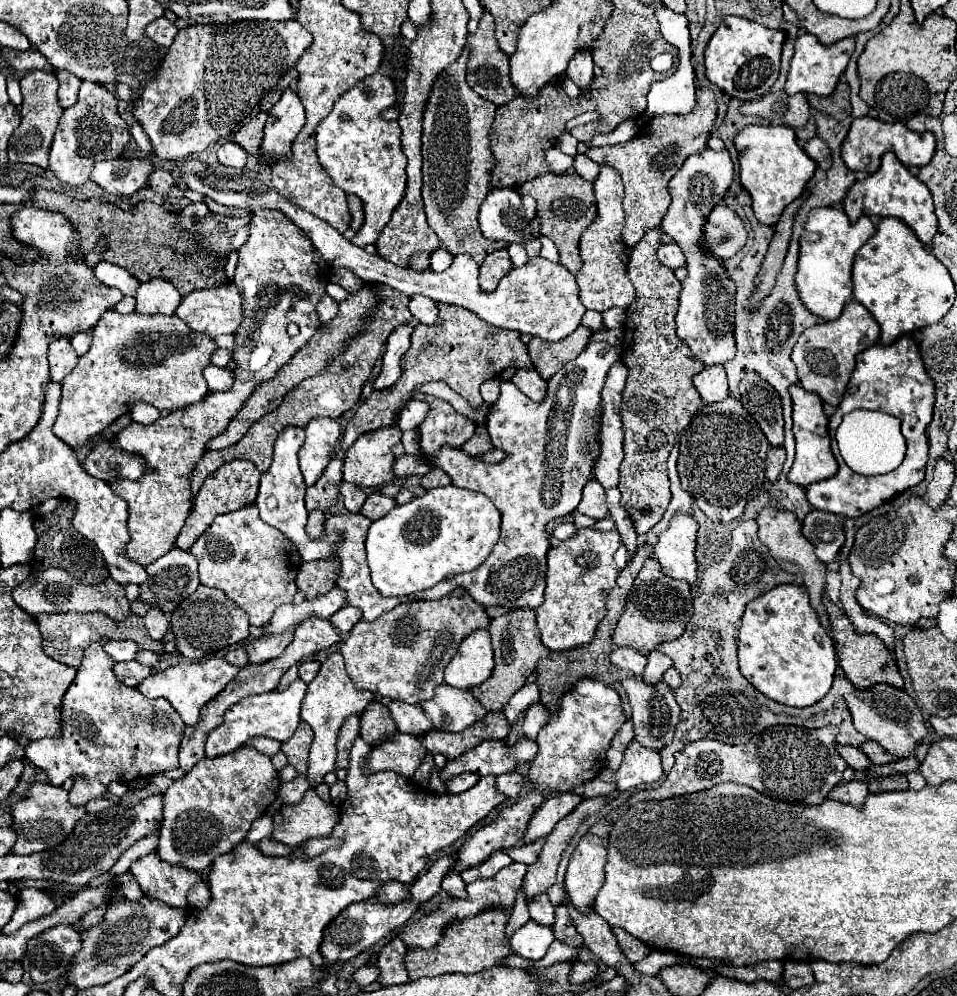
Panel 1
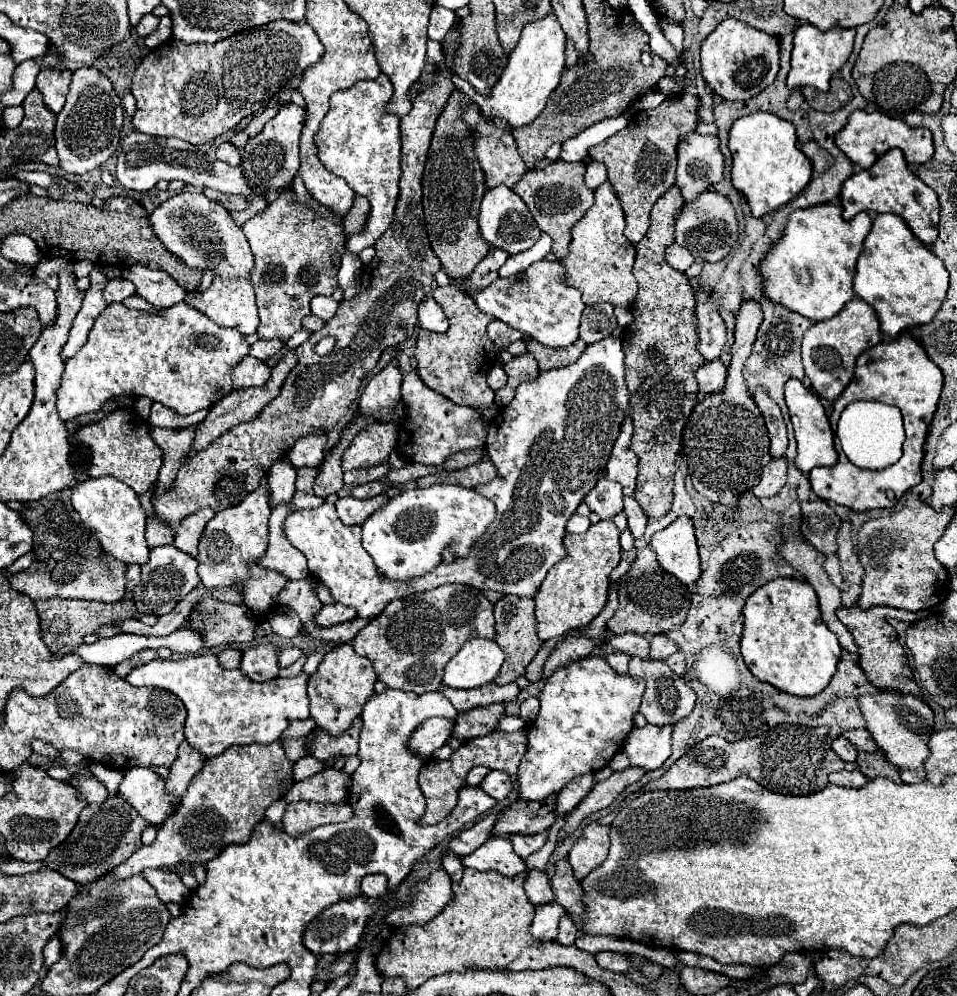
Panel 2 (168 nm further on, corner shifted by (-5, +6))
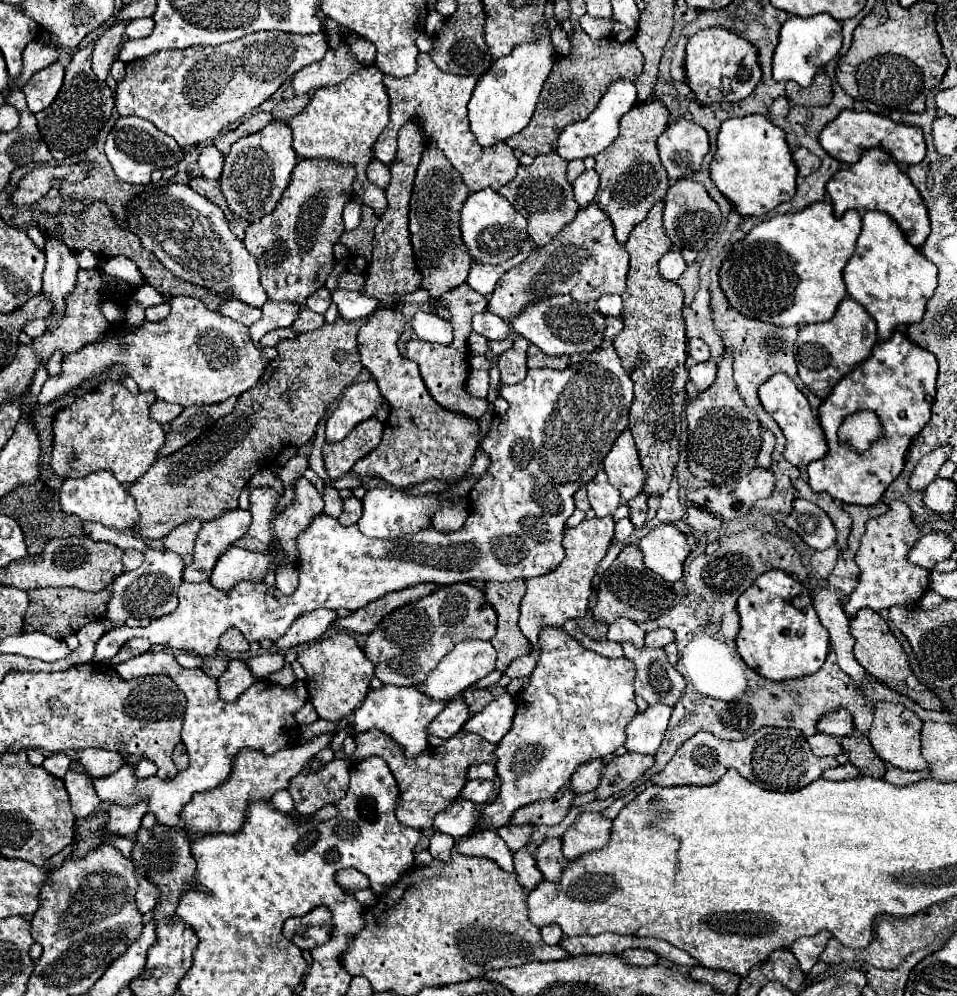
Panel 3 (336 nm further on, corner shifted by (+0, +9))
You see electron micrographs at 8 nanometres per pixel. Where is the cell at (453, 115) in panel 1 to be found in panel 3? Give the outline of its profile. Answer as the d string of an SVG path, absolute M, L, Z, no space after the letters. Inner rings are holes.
M430 142L422 154L414 180L410 200L410 238L418 268L422 272L422 288L426 288L432 298L438 298L444 292L464 284L468 278L472 256L460 232L460 210L468 196L470 192L460 172L456 172L444 152Z

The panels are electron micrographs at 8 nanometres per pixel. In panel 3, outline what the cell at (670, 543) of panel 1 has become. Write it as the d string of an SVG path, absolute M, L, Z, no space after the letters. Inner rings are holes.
M658 524L638 542L638 546L644 554L644 564L652 572L668 582L682 578L682 564L690 554L690 546L688 536L674 524Z

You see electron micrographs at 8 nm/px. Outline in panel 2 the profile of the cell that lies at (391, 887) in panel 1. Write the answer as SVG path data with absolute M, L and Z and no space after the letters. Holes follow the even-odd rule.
M365 875L361 879L361 893L365 893L365 897L371 897L371 899L379 899L379 897L385 897L389 891L387 891L387 879L385 875Z

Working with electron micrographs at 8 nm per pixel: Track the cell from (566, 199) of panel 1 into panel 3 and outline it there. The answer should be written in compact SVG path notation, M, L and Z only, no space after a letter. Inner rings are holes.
M556 152L536 156L530 166L520 166L512 182L502 186L498 192L528 220L528 234L536 246L546 246L550 240L578 214L580 206L574 200L572 184L566 180L568 162Z

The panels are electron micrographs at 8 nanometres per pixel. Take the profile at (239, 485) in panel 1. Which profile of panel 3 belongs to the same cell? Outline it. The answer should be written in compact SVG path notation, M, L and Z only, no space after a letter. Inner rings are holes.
M192 518L180 526L176 526L164 540L162 540L162 546L166 550L172 550L176 554L180 554L184 558L186 564L192 564L192 552L194 552L194 540L196 540L196 534L202 526L202 520L198 518Z

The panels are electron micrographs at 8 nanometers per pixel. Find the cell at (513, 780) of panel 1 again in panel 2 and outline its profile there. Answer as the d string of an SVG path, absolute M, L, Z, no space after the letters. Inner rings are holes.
M491 771L491 773L481 781L479 787L481 787L489 797L501 801L501 799L505 799L505 797L509 795L509 791L511 791L511 777L505 775L505 773L501 773L501 771Z

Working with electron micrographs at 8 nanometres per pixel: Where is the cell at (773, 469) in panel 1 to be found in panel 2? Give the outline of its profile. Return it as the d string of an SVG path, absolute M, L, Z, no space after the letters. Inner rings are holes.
M781 457L781 459L773 459L763 469L761 483L757 487L753 487L751 491L757 499L771 497L771 495L777 495L785 483L787 483L787 461Z

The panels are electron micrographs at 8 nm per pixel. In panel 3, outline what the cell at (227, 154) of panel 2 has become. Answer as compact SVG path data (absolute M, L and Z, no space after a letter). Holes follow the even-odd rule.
M214 144L204 146L198 158L198 166L204 174L204 178L208 180L220 180L222 168L224 168L224 154L218 152L218 148L214 148Z

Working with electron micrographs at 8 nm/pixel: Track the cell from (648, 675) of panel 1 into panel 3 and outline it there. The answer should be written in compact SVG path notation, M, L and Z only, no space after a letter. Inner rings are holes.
M658 628L658 630L646 634L648 648L664 648L670 642L674 642L674 634L672 634L672 630L666 630L666 628Z

